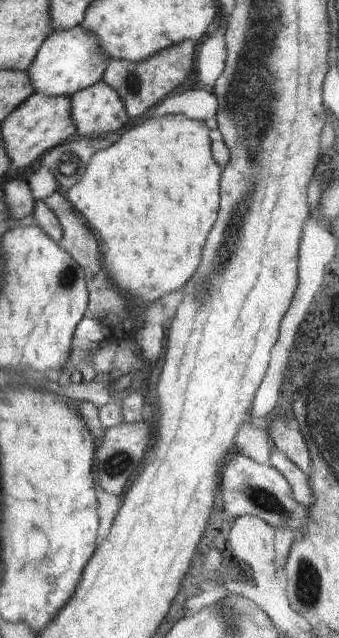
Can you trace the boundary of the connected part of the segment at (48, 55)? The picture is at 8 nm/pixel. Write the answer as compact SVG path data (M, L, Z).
M82 24L69 29L55 30L39 49L39 55L27 69L35 91L53 97L69 96L96 84L103 79L111 61L110 55L102 50L98 37Z

